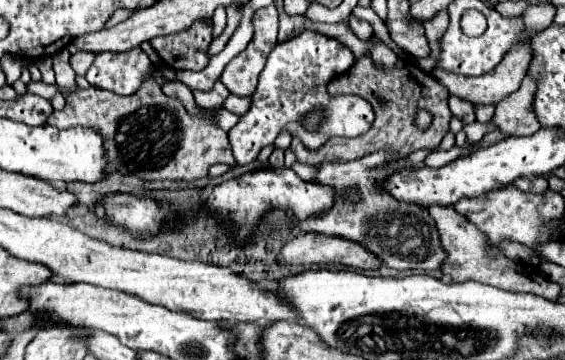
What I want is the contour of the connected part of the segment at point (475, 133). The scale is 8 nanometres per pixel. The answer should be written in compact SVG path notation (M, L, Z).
M475 121L475 123L471 123L471 125L465 125L463 129L465 129L465 133L467 133L467 141L471 141L471 143L479 143L479 141L483 139L483 135L495 131L495 129L493 129L493 121L489 121L489 123L485 123L485 125L479 123L479 121Z

